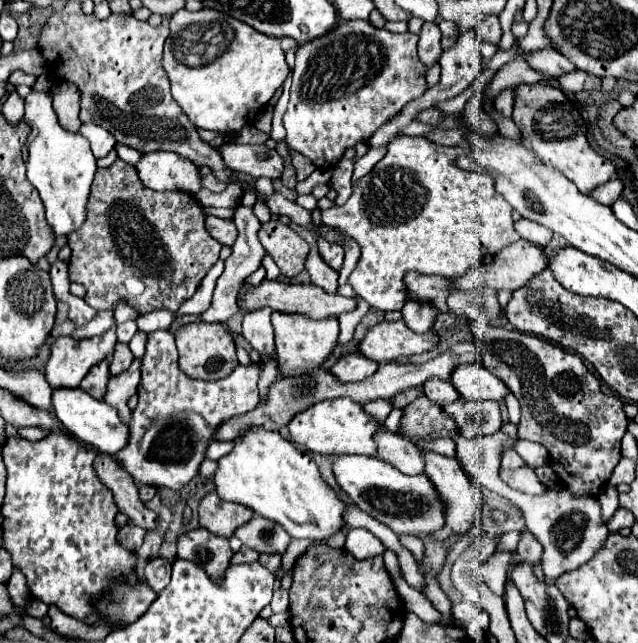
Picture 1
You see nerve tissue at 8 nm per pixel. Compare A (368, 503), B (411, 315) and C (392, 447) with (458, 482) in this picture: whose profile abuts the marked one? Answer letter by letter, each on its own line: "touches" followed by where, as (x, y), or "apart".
A: touches (439, 496)
B: apart
C: touches (423, 461)

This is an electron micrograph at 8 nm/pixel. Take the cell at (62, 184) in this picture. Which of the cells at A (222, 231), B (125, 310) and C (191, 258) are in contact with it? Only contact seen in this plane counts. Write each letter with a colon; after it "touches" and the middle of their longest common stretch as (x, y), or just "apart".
A: apart
B: apart
C: touches (86, 206)

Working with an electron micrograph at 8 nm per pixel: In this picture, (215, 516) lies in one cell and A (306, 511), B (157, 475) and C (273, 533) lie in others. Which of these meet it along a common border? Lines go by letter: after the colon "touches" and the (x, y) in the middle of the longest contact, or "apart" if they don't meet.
A: touches (234, 502)
B: apart
C: touches (243, 524)

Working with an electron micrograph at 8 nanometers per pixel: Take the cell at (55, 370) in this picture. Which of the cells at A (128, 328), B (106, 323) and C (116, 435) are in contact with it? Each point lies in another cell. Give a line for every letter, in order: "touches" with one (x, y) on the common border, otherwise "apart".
A: touches (115, 334)
B: touches (91, 336)
C: touches (66, 387)

